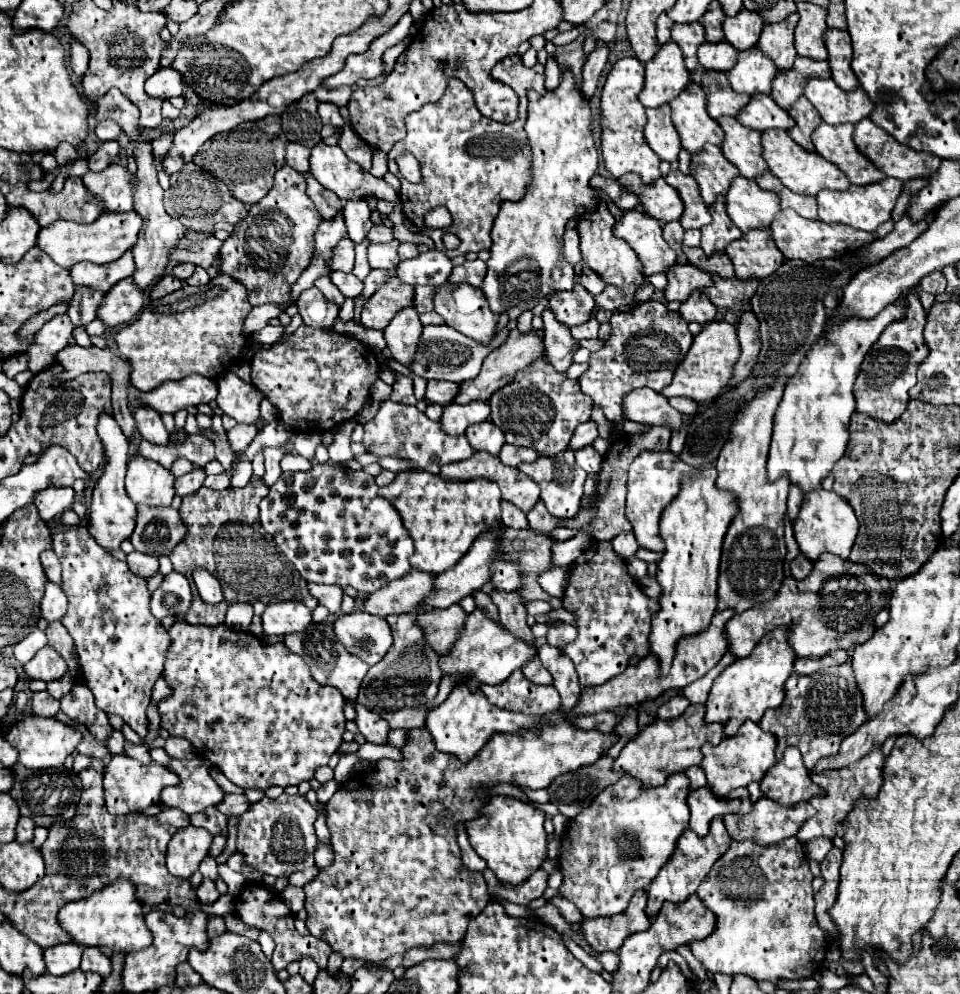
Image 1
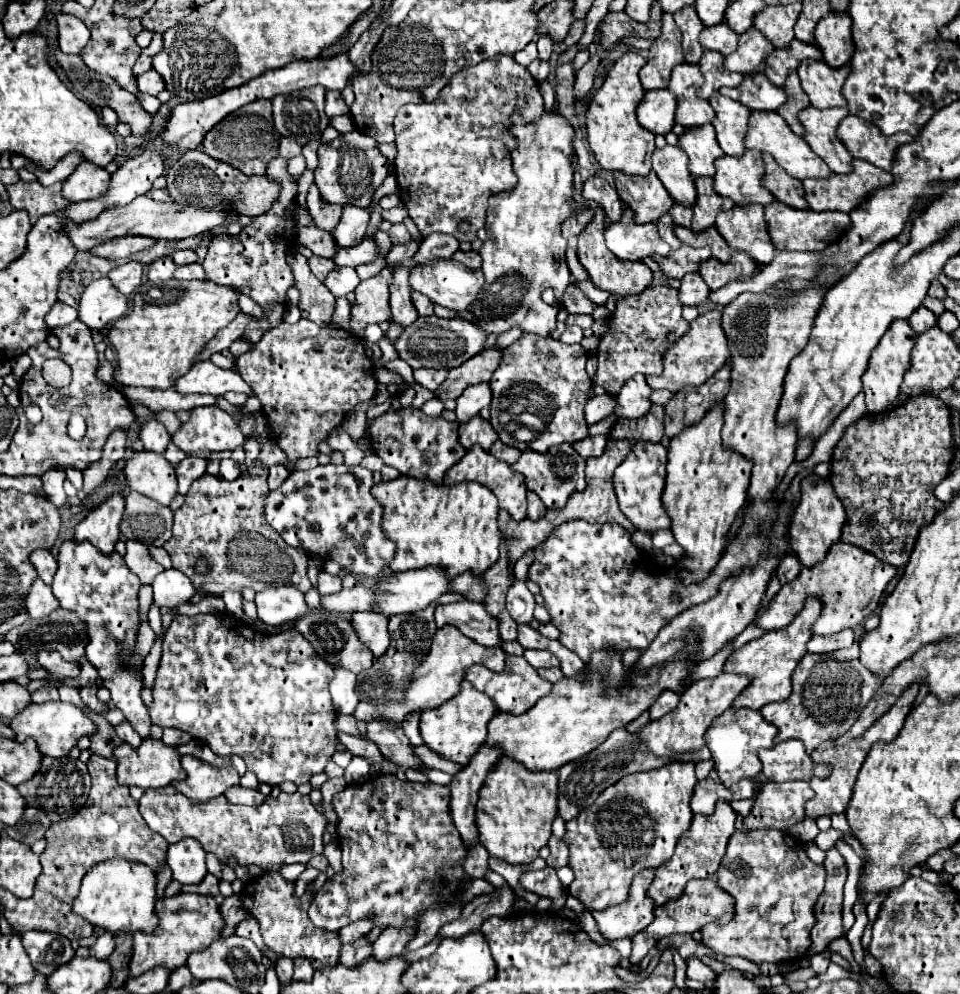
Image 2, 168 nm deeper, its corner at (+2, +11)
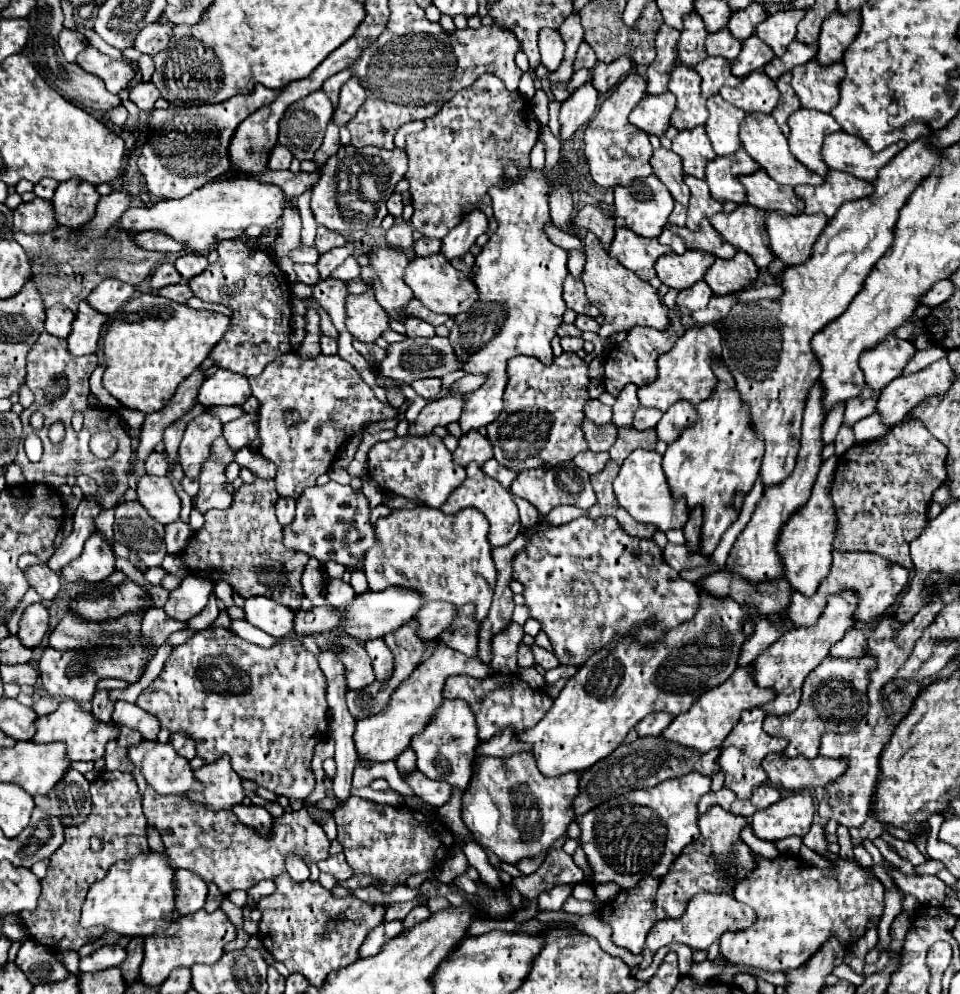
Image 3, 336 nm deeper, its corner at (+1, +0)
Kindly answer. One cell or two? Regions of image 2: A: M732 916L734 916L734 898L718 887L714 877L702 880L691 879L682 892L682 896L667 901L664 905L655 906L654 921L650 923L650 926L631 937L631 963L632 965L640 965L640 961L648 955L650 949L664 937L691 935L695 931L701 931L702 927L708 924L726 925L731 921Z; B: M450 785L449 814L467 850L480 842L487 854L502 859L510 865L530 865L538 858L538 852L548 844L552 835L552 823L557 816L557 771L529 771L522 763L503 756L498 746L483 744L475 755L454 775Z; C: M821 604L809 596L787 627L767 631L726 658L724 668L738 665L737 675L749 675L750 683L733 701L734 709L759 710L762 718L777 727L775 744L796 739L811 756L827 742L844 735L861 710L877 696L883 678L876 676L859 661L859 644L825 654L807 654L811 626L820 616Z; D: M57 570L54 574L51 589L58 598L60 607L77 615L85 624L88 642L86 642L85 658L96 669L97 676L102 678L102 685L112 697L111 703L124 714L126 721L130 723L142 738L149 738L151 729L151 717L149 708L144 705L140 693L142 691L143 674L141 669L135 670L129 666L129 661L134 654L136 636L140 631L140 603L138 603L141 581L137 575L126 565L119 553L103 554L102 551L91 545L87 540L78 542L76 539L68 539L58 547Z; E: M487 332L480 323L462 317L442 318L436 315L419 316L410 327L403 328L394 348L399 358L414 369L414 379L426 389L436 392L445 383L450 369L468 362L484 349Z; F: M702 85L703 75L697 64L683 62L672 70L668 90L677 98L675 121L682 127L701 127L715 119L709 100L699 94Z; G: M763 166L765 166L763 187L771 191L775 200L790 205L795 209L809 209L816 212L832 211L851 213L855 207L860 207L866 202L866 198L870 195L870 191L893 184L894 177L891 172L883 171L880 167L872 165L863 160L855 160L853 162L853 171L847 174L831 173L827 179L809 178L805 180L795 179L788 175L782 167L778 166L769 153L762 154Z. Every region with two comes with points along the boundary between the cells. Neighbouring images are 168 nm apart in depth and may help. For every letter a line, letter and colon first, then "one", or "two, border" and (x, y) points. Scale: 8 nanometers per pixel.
A: one
B: two, border (503, 756), (487, 772), (474, 804), (474, 821), (479, 841)
C: two, border (806, 653), (799, 660), (790, 676), (791, 692), (782, 700), (767, 702), (758, 709)
D: one
E: two, border (414, 370), (420, 367), (445, 368), (448, 370)
F: one
G: two, border (802, 180), (801, 185), (809, 208)

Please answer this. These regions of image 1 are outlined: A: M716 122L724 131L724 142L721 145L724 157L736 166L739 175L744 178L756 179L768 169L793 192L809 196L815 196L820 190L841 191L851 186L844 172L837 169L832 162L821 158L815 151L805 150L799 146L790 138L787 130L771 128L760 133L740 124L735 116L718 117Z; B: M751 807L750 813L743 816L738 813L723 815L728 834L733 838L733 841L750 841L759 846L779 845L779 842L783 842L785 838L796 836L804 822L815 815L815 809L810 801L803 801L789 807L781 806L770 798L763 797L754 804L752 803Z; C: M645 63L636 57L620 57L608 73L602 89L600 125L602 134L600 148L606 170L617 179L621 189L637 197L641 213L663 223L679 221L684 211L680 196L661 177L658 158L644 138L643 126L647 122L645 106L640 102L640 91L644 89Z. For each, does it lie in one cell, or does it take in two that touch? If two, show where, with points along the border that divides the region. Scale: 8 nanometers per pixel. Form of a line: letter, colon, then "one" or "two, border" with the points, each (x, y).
A: two, border (761, 133), (761, 155), (767, 168)
B: one
C: two, border (661, 177), (658, 177), (649, 184), (645, 184), (636, 173), (628, 172), (617, 179)

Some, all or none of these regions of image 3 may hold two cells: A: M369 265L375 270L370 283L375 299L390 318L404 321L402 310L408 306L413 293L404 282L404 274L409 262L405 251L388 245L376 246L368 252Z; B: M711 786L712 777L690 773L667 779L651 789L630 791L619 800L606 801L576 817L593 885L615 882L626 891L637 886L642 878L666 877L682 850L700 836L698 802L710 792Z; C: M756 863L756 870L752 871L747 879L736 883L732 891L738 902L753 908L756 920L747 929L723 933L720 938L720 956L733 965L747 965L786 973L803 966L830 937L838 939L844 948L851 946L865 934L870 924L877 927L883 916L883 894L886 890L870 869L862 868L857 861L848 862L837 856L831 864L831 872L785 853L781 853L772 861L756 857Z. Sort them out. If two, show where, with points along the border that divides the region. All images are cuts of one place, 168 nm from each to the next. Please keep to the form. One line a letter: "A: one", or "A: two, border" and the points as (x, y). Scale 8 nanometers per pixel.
A: one
B: one
C: one

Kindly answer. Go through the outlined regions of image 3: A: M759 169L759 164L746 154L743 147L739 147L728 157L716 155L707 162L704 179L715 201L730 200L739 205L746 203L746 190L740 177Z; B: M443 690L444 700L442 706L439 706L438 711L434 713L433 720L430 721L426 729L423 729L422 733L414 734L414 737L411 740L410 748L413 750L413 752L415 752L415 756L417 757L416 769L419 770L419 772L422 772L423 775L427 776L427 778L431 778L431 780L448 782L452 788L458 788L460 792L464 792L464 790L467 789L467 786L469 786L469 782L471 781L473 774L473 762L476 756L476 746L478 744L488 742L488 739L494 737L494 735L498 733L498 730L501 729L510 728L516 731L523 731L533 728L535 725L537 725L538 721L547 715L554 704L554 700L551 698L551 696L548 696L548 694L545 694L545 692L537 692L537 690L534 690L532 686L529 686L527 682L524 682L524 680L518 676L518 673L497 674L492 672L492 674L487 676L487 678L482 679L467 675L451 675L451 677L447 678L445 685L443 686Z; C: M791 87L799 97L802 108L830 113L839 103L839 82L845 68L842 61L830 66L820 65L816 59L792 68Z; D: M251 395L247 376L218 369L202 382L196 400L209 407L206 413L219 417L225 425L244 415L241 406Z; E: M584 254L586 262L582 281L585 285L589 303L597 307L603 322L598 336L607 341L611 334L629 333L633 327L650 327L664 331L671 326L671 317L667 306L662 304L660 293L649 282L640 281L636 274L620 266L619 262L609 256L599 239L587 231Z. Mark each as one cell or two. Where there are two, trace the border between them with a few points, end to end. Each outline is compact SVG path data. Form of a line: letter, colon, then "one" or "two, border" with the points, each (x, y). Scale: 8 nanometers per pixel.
A: one
B: two, border (444, 699), (459, 698), (468, 705), (474, 718), (479, 743)
C: one
D: two, border (240, 406), (238, 404), (230, 404), (209, 407)
E: one

